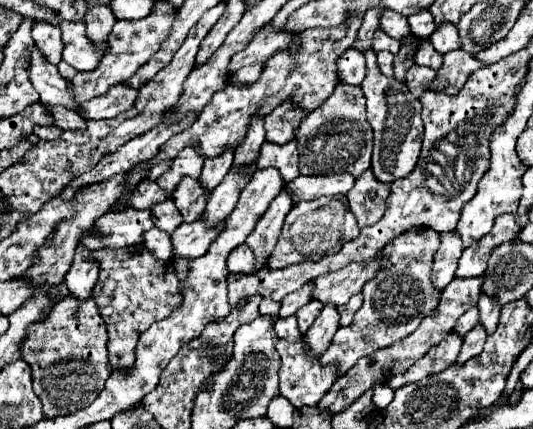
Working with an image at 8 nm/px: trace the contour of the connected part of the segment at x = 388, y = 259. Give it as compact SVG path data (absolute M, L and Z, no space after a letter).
M435 230L407 232L385 246L381 270L363 286L363 306L357 310L351 326L339 328L333 342L323 352L321 362L339 364L339 374L345 374L359 358L373 354L379 348L409 336L417 330L421 320L429 316L439 304L439 290L431 286L433 254L439 248L439 234Z

